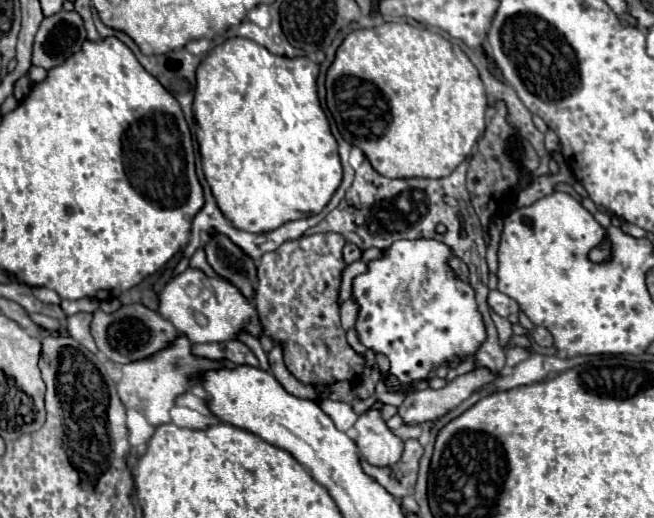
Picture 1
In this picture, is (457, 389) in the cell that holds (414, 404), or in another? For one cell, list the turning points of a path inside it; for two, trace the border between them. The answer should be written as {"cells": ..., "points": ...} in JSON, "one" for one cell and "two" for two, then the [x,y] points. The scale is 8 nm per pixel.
{"cells":"one","points":[[435,397]]}

